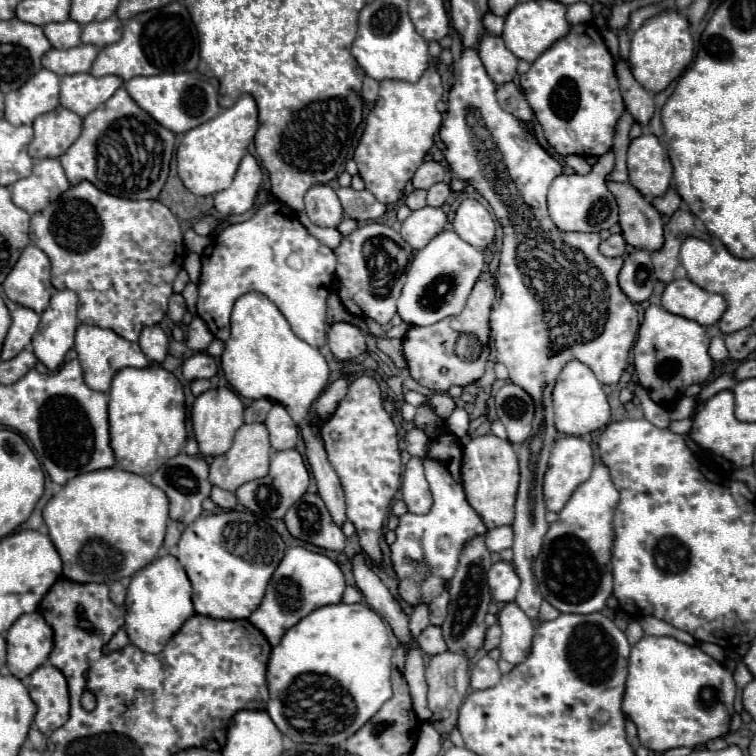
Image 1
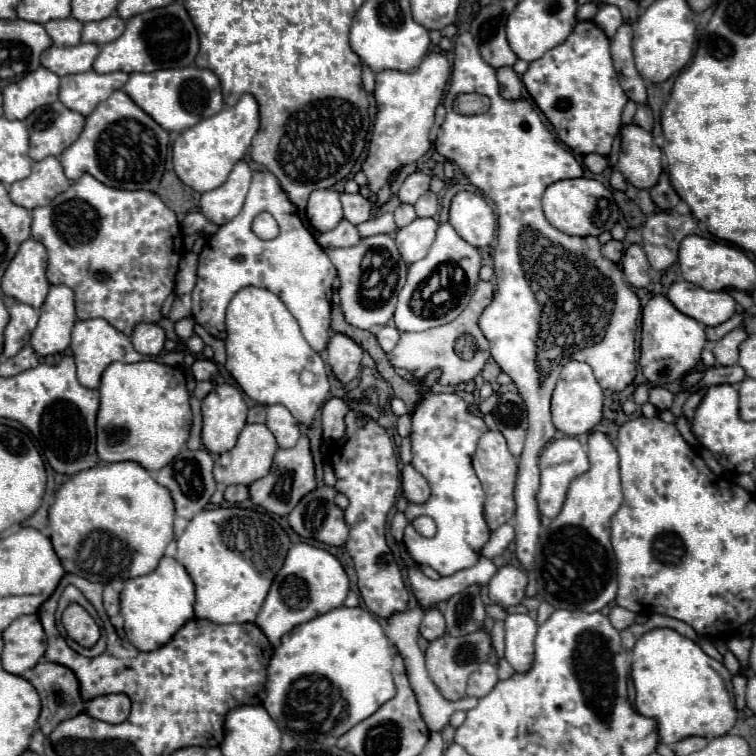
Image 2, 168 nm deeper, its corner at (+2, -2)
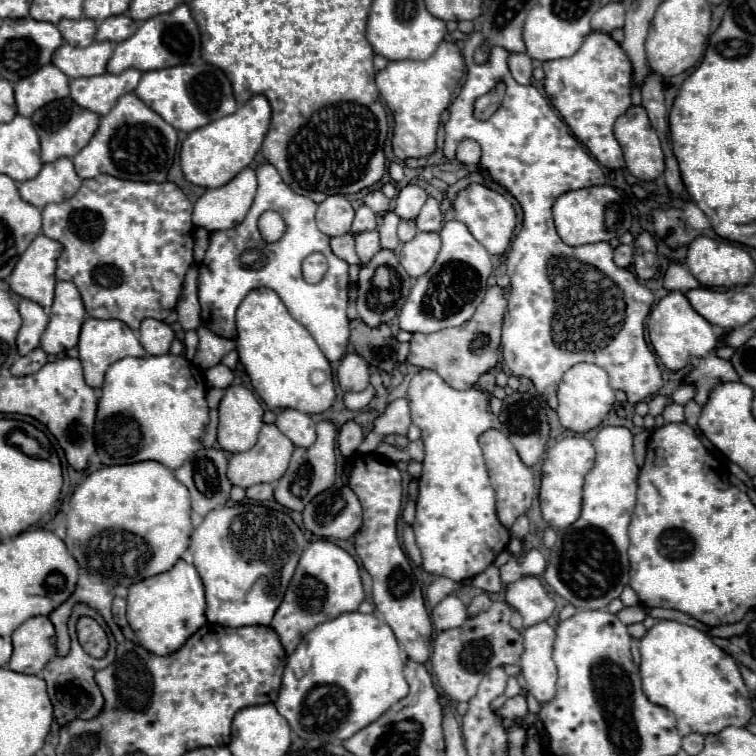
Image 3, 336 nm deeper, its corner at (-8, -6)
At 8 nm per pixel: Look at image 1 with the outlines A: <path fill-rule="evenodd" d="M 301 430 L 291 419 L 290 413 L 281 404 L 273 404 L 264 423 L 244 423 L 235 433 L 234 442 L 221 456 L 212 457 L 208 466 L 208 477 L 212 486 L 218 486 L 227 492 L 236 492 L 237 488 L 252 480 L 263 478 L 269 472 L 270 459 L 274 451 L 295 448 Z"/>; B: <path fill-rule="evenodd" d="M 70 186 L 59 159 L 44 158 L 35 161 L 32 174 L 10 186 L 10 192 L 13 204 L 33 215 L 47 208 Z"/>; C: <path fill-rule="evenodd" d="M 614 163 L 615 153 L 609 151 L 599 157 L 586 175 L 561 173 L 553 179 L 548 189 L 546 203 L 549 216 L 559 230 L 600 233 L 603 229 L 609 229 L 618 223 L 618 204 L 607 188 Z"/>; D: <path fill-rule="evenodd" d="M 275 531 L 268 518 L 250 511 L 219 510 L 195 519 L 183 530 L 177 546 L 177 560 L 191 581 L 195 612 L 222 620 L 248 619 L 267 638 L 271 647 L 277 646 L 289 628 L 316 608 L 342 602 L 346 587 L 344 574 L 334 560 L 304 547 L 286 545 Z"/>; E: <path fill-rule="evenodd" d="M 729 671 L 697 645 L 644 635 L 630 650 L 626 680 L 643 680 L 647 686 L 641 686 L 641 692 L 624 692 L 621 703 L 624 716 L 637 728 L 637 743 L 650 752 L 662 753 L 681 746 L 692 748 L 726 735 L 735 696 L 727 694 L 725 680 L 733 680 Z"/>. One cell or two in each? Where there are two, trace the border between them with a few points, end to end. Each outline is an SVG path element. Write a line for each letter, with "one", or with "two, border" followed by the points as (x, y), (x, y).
A: two, border (264, 422), (270, 448), (273, 451)
B: one
C: one
D: two, border (288, 545), (274, 572), (268, 579), (265, 591), (258, 605), (248, 618)
E: one

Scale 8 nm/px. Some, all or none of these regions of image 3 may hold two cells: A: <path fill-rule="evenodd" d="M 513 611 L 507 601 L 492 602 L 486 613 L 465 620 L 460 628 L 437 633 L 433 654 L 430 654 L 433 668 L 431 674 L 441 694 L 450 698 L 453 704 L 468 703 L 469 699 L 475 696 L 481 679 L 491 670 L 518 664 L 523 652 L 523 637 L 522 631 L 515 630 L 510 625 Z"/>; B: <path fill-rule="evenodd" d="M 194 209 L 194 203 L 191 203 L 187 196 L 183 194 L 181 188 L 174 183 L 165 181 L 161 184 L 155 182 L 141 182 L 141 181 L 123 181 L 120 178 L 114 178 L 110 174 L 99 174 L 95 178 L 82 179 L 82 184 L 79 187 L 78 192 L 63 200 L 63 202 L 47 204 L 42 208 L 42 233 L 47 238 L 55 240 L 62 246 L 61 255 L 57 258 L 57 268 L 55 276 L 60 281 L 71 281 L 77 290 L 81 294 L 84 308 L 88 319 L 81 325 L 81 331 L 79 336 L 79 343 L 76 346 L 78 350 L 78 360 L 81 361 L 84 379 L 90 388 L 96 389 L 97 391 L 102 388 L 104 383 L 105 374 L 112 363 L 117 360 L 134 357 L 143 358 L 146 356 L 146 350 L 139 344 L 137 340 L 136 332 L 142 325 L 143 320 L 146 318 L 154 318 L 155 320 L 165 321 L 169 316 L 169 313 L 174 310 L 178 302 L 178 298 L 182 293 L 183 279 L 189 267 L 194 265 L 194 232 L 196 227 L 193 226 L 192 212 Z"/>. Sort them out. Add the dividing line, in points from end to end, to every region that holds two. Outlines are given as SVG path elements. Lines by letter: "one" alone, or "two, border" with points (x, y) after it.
A: one
B: two, border (88, 317), (118, 319), (133, 330)

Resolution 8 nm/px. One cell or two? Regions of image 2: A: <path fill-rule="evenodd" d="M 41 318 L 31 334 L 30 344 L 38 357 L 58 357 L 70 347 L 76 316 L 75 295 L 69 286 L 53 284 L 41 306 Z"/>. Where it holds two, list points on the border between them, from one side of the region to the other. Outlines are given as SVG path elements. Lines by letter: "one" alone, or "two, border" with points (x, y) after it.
A: one

